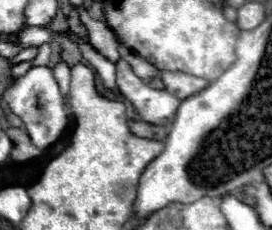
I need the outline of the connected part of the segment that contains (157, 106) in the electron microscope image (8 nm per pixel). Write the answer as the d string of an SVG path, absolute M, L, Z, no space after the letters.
M122 59L116 63L116 85L120 93L134 105L142 121L162 127L168 127L174 121L180 99L174 99L174 95L164 89L152 89L142 83Z

